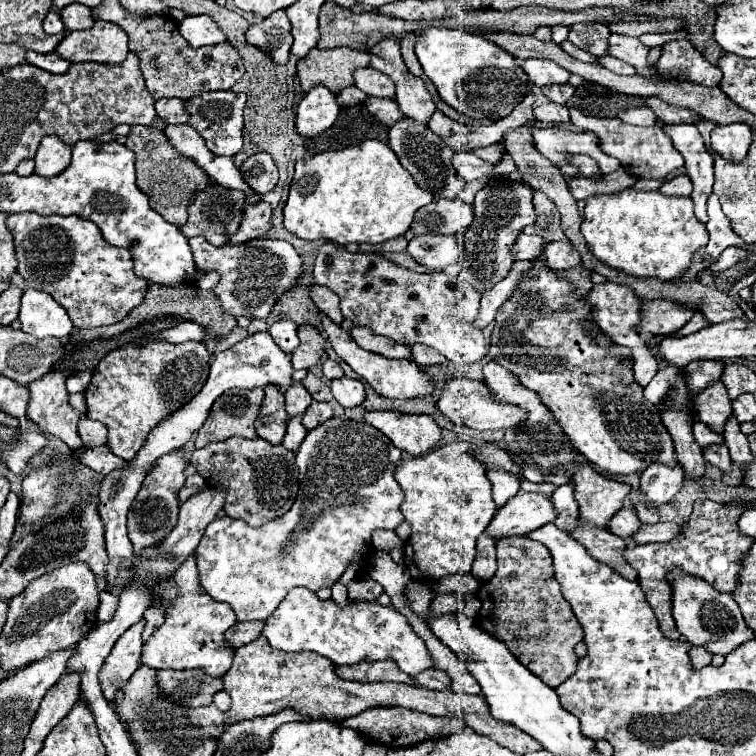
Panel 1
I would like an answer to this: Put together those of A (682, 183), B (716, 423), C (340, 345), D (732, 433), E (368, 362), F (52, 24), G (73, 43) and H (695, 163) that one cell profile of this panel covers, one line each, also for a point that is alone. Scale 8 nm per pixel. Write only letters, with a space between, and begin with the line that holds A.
A
B
C E
D
F
G
H

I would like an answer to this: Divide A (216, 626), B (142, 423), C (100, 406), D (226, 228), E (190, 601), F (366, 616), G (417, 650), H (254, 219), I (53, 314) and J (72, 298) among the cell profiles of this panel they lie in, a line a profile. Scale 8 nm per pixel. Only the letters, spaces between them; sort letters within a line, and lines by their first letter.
A E
B C
D
F G
H
I
J

